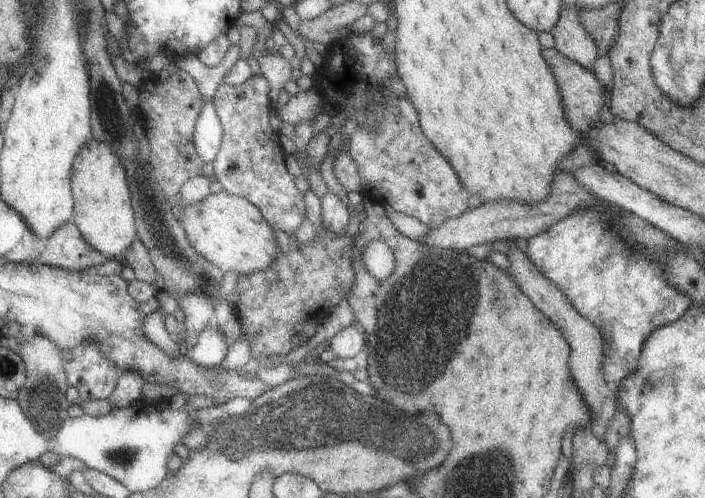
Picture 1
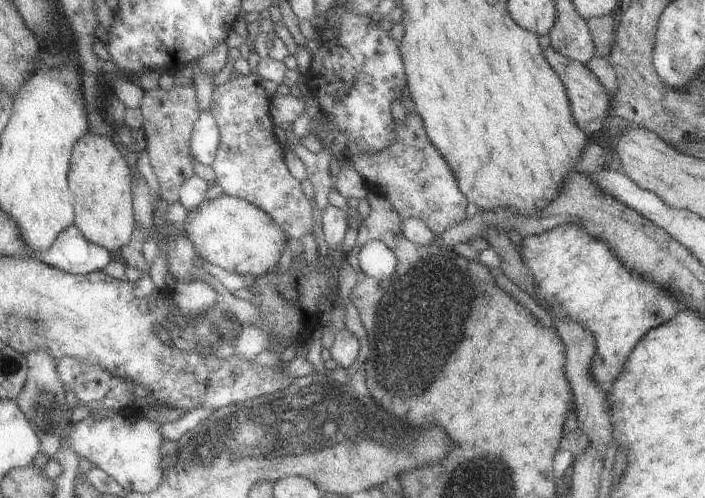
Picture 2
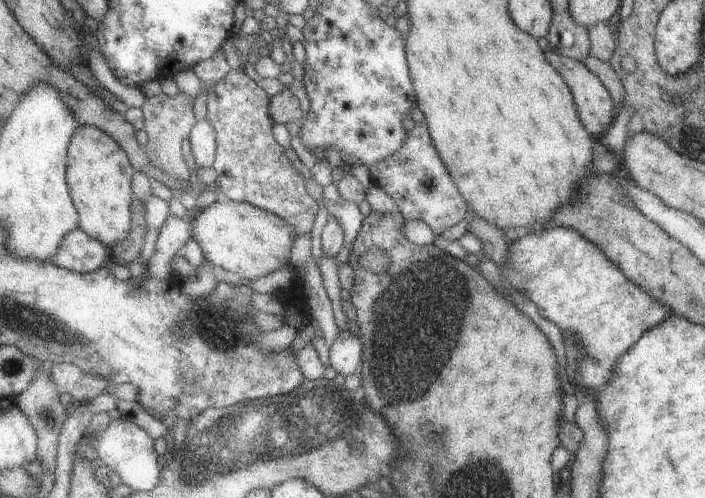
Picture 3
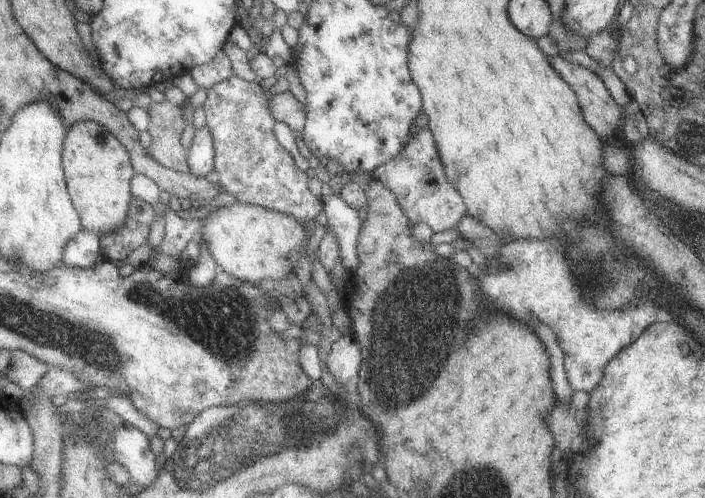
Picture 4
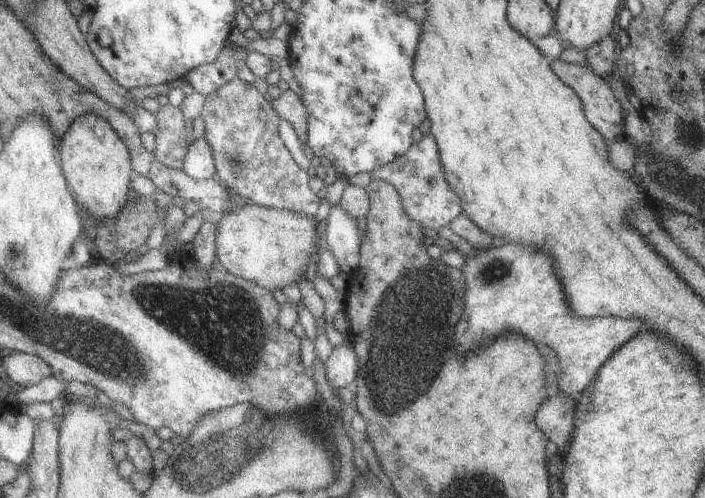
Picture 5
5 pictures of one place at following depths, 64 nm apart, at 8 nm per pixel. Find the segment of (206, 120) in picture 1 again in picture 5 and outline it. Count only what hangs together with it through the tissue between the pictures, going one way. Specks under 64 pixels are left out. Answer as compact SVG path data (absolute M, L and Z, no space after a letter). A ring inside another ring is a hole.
M201 137L186 147L181 171L196 181L207 180L215 172L212 152L207 141Z

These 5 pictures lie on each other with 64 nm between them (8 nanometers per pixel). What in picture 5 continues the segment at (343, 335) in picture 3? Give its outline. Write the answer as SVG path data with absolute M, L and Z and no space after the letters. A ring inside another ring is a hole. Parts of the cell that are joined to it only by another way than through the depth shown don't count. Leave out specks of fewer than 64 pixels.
M351 342L333 348L323 364L325 378L331 387L343 388L353 381L358 364Z

